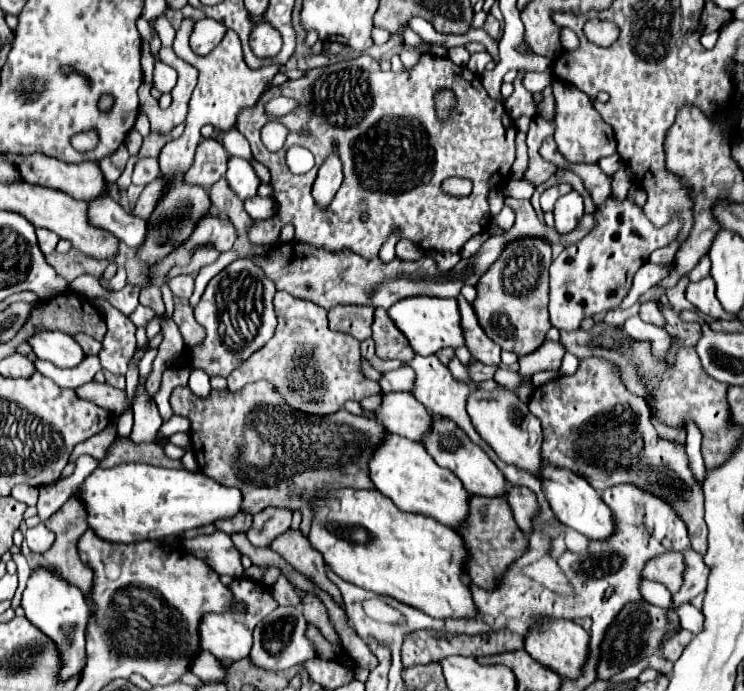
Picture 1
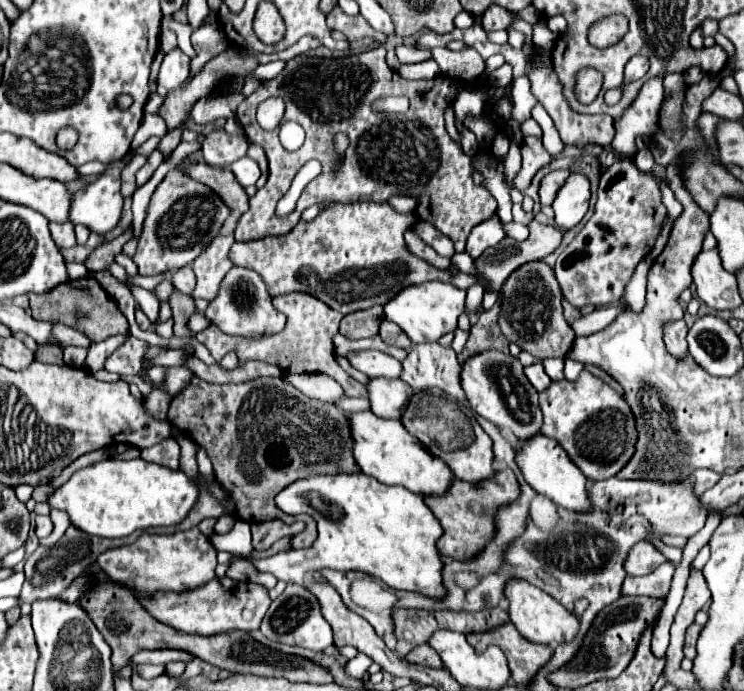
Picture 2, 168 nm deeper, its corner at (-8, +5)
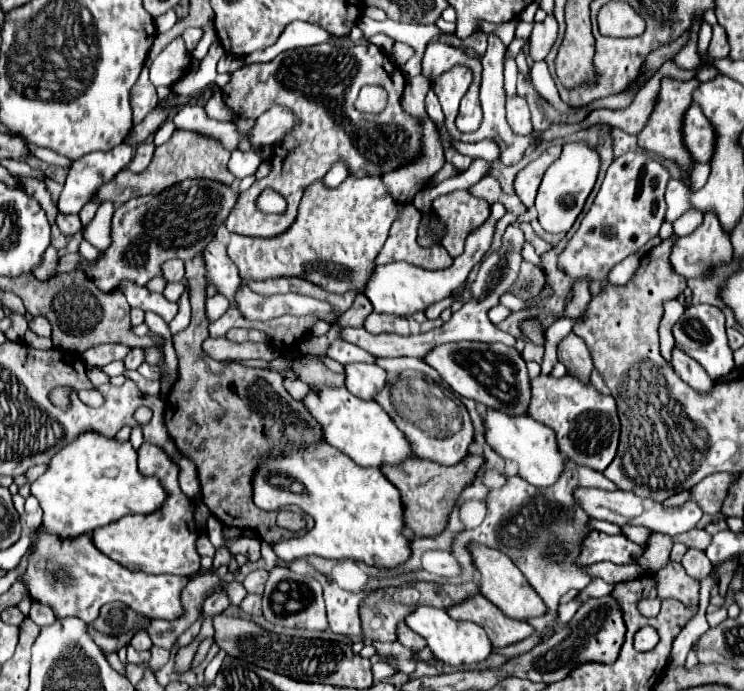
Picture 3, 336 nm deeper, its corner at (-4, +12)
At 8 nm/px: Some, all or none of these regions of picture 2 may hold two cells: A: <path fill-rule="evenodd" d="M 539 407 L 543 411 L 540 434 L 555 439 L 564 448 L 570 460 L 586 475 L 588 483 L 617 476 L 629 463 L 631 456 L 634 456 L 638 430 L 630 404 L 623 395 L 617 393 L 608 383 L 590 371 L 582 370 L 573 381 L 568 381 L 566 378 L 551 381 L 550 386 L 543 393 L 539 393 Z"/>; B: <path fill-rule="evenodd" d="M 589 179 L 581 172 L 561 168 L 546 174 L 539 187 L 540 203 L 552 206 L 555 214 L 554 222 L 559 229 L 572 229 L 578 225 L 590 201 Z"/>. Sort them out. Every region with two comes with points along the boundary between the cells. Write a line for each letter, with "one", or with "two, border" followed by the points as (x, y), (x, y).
A: one
B: two, border (572, 170), (558, 189), (551, 204)

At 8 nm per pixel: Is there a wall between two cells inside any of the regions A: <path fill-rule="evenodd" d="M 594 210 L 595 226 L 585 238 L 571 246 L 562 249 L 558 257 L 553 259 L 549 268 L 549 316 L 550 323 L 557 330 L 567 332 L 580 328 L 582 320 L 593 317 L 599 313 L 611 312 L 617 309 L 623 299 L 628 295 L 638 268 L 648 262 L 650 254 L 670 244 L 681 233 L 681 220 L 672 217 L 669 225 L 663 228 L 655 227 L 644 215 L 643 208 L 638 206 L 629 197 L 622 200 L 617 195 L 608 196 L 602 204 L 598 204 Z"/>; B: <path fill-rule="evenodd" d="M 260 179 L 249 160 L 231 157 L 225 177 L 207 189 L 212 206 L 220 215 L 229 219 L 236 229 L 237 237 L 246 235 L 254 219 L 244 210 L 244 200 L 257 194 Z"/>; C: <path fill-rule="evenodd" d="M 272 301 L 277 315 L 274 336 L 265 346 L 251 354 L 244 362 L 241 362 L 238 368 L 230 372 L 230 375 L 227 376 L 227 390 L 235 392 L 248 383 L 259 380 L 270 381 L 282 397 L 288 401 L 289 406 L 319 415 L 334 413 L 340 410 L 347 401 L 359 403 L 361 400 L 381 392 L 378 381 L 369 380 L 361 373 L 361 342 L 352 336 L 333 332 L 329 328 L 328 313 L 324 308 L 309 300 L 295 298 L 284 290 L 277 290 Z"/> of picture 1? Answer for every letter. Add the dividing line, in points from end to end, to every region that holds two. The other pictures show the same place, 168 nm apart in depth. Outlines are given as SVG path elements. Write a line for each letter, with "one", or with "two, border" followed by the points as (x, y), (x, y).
A: one
B: two, border (225, 177), (225, 181), (232, 191), (242, 201)
C: one

